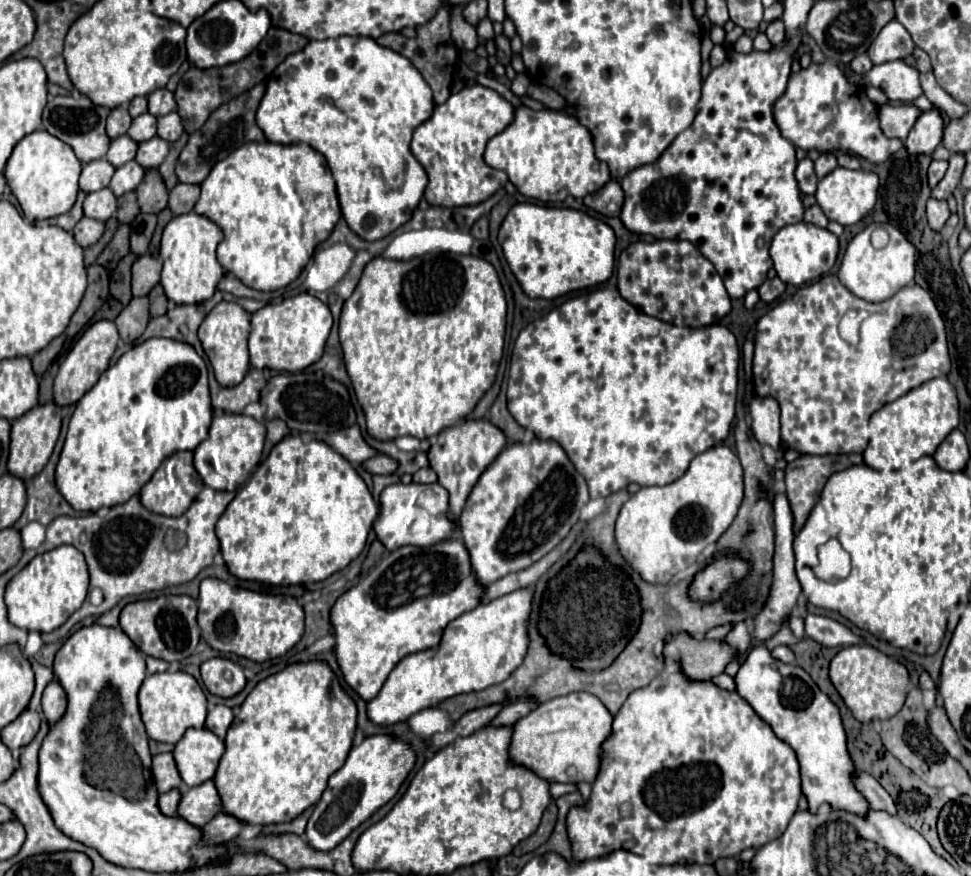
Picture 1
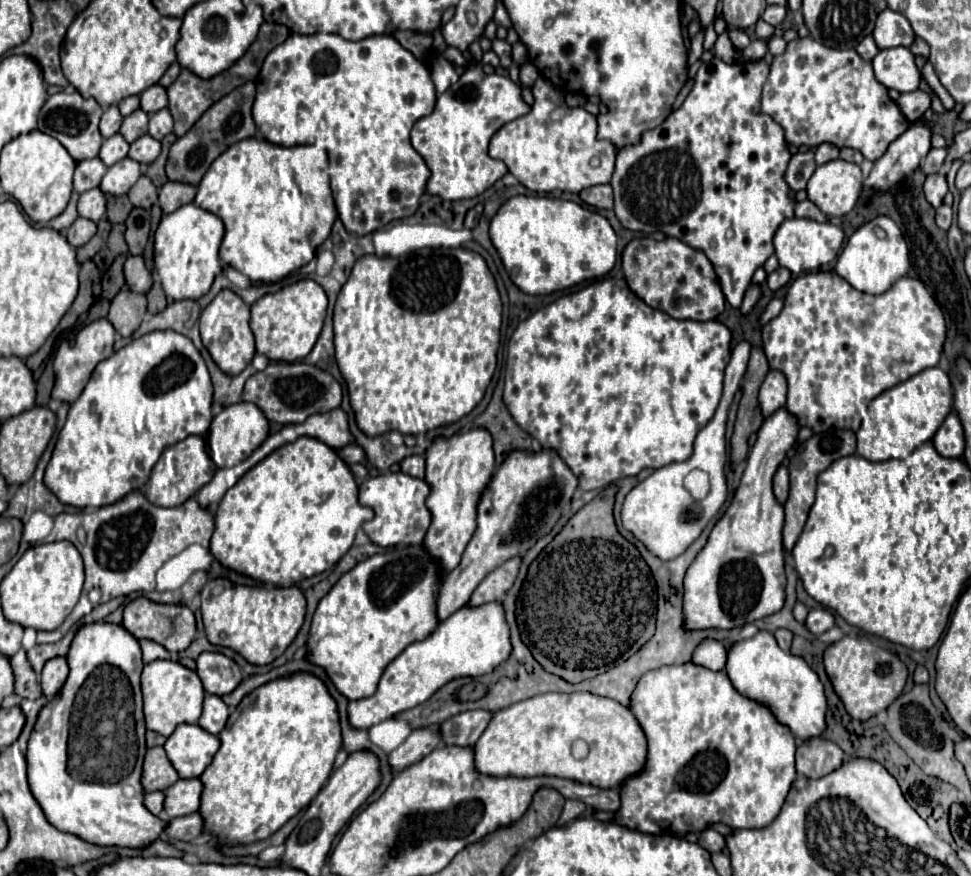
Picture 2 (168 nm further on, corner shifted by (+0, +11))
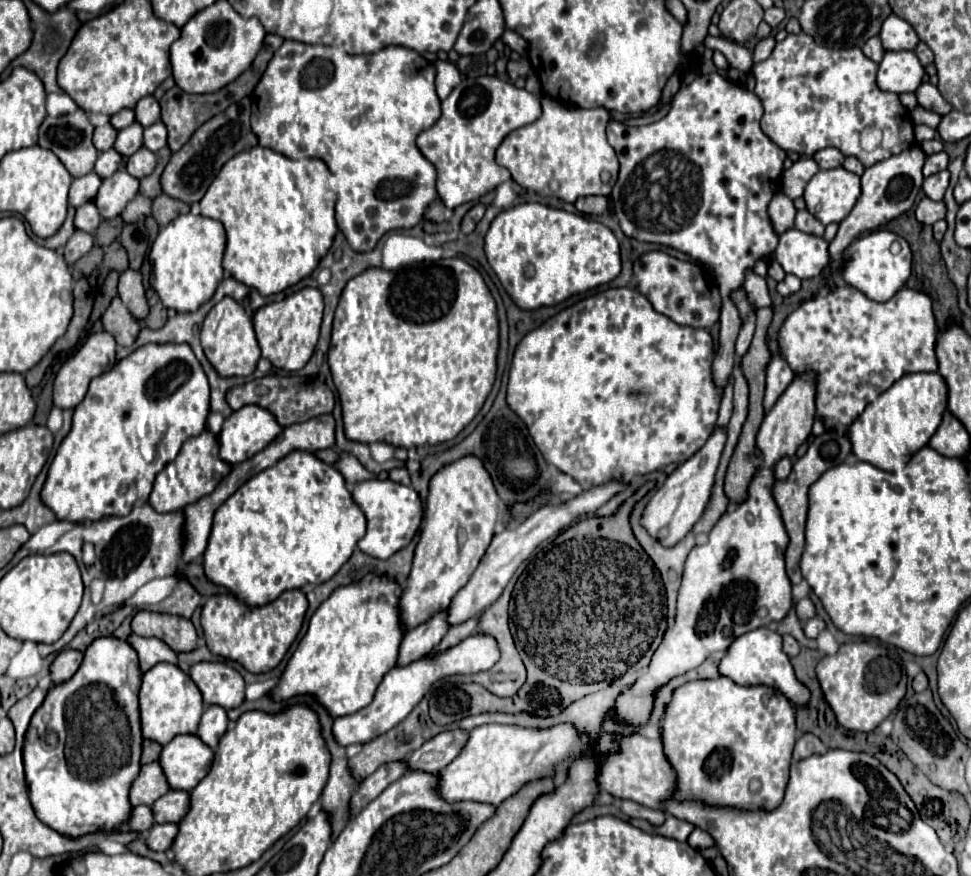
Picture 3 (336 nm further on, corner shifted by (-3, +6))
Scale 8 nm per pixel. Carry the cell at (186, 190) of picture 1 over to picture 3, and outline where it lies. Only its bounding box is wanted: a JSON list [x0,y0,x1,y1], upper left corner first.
[153,194,191,226]

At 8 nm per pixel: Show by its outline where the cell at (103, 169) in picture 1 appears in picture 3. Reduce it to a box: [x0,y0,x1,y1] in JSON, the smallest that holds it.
[69,172,101,208]

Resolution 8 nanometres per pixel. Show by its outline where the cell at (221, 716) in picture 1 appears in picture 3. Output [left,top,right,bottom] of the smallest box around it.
[197,706,227,748]

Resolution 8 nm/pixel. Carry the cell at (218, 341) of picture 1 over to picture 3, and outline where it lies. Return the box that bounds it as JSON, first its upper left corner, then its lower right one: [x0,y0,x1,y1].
[201,296,261,376]

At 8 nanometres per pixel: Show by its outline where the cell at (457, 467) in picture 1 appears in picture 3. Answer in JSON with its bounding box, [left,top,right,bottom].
[401,454,499,630]

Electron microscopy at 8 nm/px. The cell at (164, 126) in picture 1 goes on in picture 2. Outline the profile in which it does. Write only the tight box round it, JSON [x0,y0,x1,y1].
[148,109,172,139]

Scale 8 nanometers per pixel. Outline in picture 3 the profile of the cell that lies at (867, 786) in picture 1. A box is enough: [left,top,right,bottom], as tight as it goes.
[793,734,827,762]

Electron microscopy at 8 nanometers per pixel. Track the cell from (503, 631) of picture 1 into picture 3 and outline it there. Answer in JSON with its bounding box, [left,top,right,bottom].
[333,632,499,746]

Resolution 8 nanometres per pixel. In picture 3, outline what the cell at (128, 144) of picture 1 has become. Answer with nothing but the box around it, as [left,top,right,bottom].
[95,148,123,178]

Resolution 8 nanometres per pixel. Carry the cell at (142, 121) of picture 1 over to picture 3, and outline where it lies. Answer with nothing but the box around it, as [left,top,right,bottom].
[115,122,143,158]

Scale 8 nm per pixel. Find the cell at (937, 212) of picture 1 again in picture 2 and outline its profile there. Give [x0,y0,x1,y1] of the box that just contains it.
[924,173,948,207]

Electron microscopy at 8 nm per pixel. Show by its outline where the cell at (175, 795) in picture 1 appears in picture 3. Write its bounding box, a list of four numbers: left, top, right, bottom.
[127,806,155,836]

